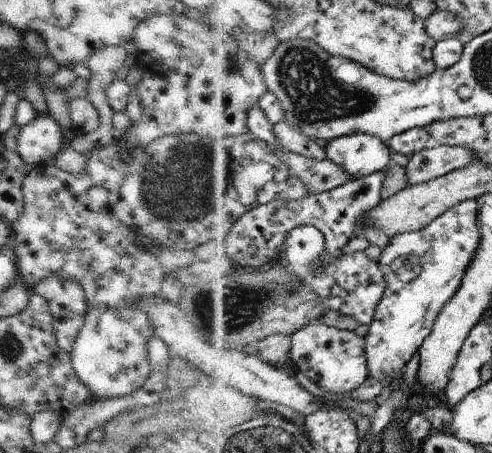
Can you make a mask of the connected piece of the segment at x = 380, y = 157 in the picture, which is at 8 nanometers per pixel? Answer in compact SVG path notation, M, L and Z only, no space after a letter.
M358 133L337 138L324 145L328 158L343 166L352 179L384 171L393 163L393 150L380 137Z

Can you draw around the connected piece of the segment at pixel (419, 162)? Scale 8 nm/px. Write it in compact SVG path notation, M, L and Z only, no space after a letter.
M433 144L431 148L415 154L406 166L410 186L446 176L476 160L473 149L452 145Z

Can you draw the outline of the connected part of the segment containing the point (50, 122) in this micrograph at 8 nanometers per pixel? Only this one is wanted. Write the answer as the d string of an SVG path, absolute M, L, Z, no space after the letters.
M40 113L19 128L16 151L28 168L46 165L64 146L64 132L54 117Z

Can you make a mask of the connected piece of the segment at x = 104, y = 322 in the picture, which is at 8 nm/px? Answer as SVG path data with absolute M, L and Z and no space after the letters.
M90 309L71 352L71 365L94 398L121 397L138 390L151 375L147 342L154 335L153 322L144 309Z

